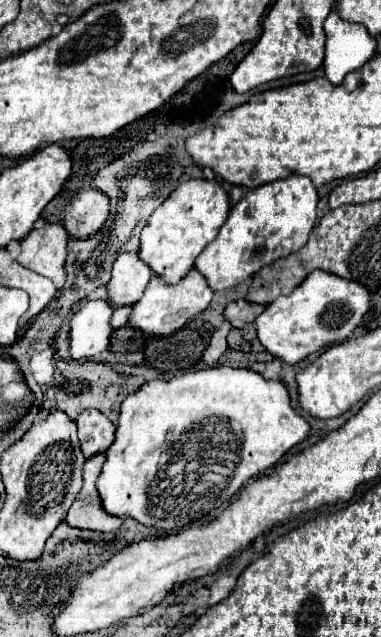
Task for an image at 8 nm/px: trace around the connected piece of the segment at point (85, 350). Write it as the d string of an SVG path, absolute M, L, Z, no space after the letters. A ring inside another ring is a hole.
M86 301L70 321L70 357L86 361L108 349L110 345L112 307L106 301Z

